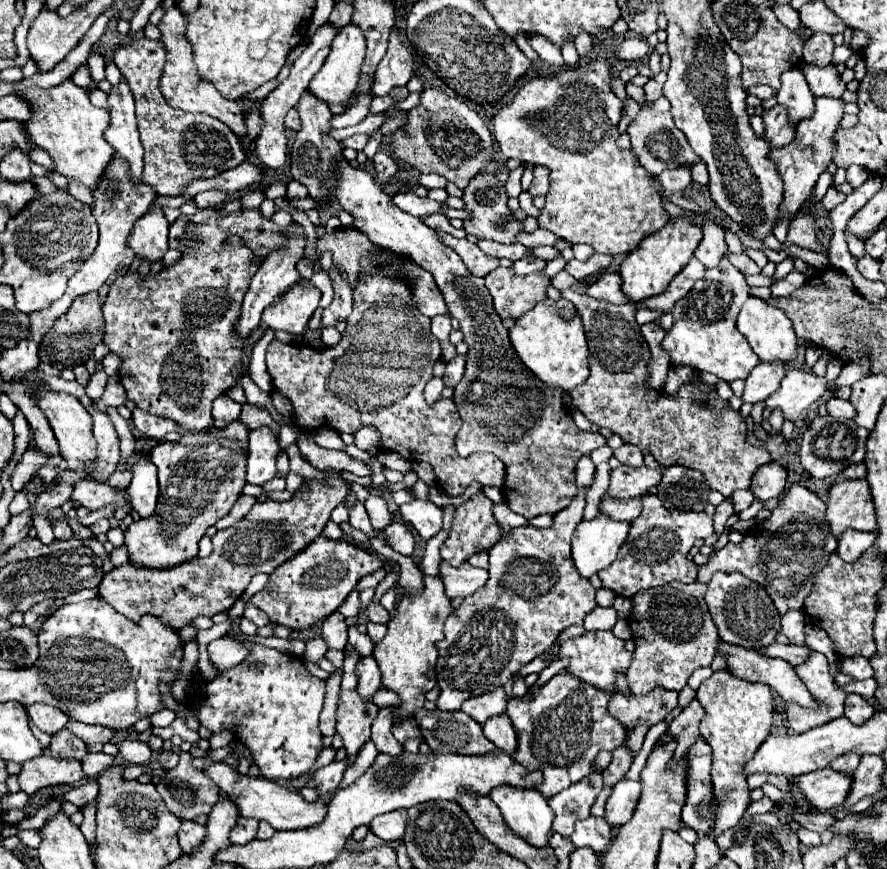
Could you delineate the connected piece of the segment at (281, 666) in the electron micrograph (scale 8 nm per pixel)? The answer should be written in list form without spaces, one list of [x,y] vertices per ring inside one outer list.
[[[246,643],[252,647],[252,655],[240,667],[232,667],[232,671],[220,673],[218,679],[206,683],[208,697],[204,703],[198,707],[198,721],[202,727],[210,729],[212,733],[230,729],[240,741],[248,745],[248,749],[254,755],[254,761],[260,769],[260,773],[268,779],[272,777],[298,777],[316,763],[318,753],[324,749],[322,745],[322,733],[318,729],[318,715],[322,711],[324,703],[324,693],[326,693],[326,683],[306,669],[304,661],[294,655],[286,655],[262,645]]]

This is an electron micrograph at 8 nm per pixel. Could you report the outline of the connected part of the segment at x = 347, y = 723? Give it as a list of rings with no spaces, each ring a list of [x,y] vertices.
[[[340,691],[336,731],[342,735],[348,751],[348,763],[354,761],[360,747],[370,739],[370,725],[372,719],[376,719],[376,713],[378,707],[370,701],[364,701],[358,693]]]

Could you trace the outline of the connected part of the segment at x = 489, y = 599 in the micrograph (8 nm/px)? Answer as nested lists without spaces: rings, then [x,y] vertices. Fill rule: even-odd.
[[[582,455],[576,463],[578,493],[564,511],[554,515],[552,525],[544,529],[516,527],[512,535],[488,551],[488,583],[466,597],[444,623],[444,639],[438,643],[436,659],[440,687],[436,707],[440,711],[460,711],[466,699],[502,687],[526,663],[548,651],[564,629],[582,625],[584,617],[596,607],[596,589],[576,571],[570,555],[570,537],[582,521],[586,489],[592,483],[594,463],[590,455]]]

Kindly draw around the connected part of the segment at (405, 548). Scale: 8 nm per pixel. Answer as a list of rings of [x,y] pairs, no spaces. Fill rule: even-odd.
[[[392,523],[384,529],[384,535],[386,535],[386,543],[400,555],[412,555],[414,551],[414,537],[412,533],[408,531],[406,525],[402,523]]]

